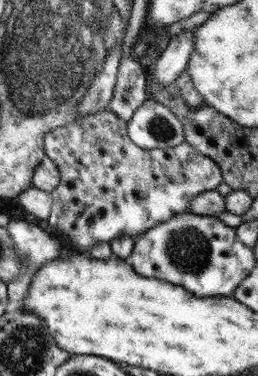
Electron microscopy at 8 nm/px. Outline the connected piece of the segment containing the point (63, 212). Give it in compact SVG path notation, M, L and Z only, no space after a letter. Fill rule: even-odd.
M108 110L98 111L93 116L86 115L84 118L84 126L77 130L69 130L68 127L59 126L53 128L50 132L43 136L43 149L45 156L48 157L59 172L59 183L51 190L52 206L50 214L48 215L48 226L52 226L52 230L60 236L64 236L70 244L72 250L82 250L83 253L88 253L91 246L97 242L109 243L113 238L120 238L122 236L129 236L132 239L136 239L140 234L146 232L149 228L166 222L169 218L176 214L184 212L188 208L188 203L197 194L204 191L215 189L220 183L223 182L220 169L217 164L210 160L206 155L200 154L194 147L189 146L187 143L182 143L178 146L170 147L167 149L150 149L144 150L138 146L135 146L127 136L127 124L123 120L120 120L113 112Z

